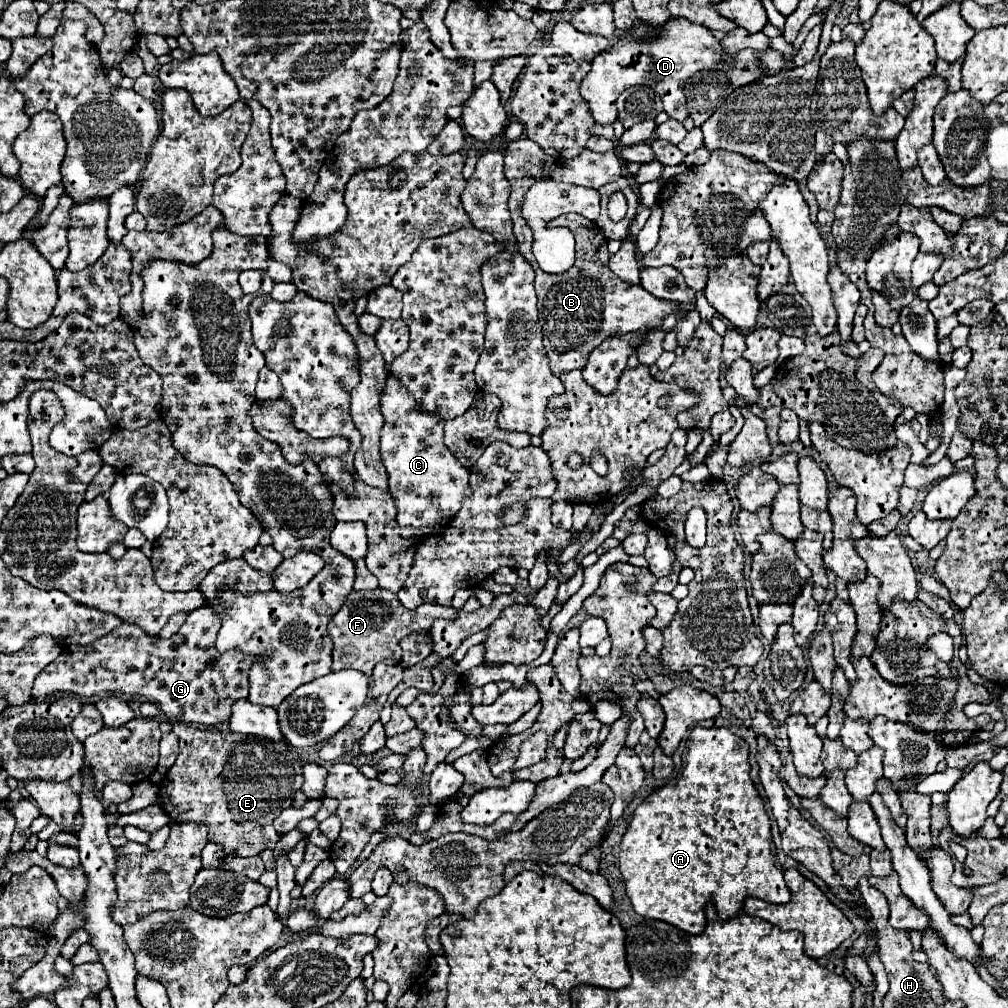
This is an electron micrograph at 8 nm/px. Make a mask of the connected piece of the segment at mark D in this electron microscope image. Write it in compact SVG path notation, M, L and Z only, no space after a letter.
M673 18L661 28L667 30L667 38L659 38L659 42L651 42L651 46L615 42L607 54L599 54L599 58L595 58L591 72L581 82L581 98L587 102L597 124L613 124L617 120L615 100L629 86L653 86L653 90L661 96L663 110L669 118L683 122L689 116L685 102L685 80L719 64L723 60L723 50L707 28L683 22L681 18Z

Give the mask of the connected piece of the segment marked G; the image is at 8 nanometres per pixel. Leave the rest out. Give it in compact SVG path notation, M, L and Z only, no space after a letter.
M209 606L191 612L181 630L169 640L151 638L133 624L121 624L91 644L67 648L37 674L31 696L43 700L53 692L69 692L81 698L107 696L109 692L117 696L139 694L155 702L171 722L193 722L207 728L225 724L231 706L239 698L247 698L247 674L255 658L243 658L239 650L219 654L215 650L217 632L219 618Z

